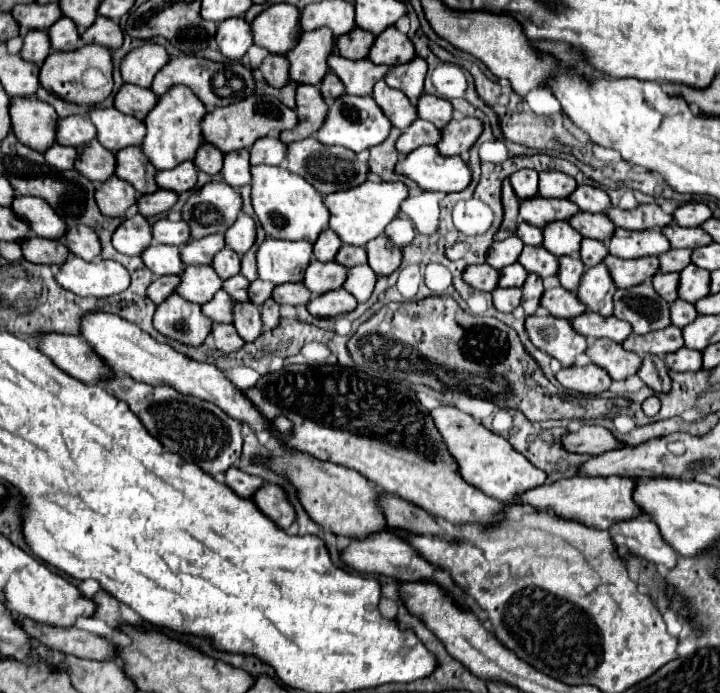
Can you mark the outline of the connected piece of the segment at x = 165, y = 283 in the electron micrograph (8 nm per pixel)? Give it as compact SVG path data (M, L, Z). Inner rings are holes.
M160 276L160 278L154 278L152 284L146 288L146 296L154 304L160 304L166 296L170 296L174 292L174 286L176 284L178 284L178 278L176 276Z

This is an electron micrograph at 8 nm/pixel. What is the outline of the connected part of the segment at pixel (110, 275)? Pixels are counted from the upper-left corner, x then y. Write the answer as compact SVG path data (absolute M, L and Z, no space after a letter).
M68 254L66 262L60 264L56 282L78 294L78 296L94 296L106 298L122 292L130 284L128 270L116 260L96 258L92 262L84 262L74 254Z

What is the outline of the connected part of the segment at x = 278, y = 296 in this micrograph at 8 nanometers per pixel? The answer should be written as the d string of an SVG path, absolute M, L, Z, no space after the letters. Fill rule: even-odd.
M288 282L288 284L280 284L272 290L272 300L276 300L278 304L290 304L290 306L298 306L298 304L308 304L310 300L310 292L302 282Z

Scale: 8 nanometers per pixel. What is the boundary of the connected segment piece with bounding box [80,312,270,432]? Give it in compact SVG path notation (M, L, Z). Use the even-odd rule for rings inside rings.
M88 312L80 320L80 334L86 338L86 342L92 346L92 350L116 372L116 376L132 376L134 380L140 380L144 384L152 386L172 386L174 390L182 394L196 396L200 400L212 402L218 408L222 408L228 416L246 422L254 426L256 430L266 430L270 432L266 420L252 408L250 400L230 384L222 376L222 372L214 364L206 362L196 362L180 352L176 352L168 344L156 342L148 332L140 330L136 324L108 312Z

